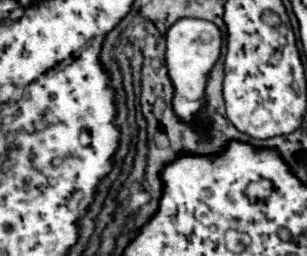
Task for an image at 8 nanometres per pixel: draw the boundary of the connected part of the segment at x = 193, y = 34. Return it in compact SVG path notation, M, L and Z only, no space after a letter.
M180 19L176 21L168 33L166 33L166 65L168 65L168 73L170 79L174 83L176 95L174 95L174 111L176 115L190 123L196 119L198 109L204 107L204 89L206 89L206 81L208 81L208 73L212 69L212 65L216 63L216 59L220 57L220 45L222 45L222 37L220 31L214 23L204 21L204 19Z

